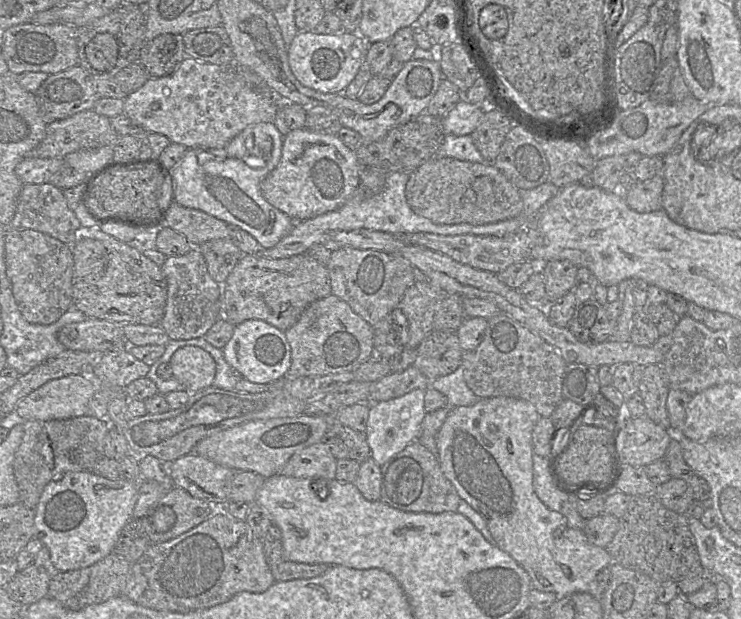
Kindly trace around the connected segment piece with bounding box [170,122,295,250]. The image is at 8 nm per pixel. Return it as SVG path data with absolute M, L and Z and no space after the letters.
M273 122L247 126L229 143L219 149L187 149L180 162L171 170L173 201L180 206L203 211L227 225L235 225L260 244L262 250L274 247L286 236L295 224L288 215L269 204L262 196L261 181L273 170L281 159L283 136Z

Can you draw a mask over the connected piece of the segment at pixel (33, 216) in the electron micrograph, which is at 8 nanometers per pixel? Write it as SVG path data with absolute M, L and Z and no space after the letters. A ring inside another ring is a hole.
M51 183L23 184L18 196L15 215L7 228L35 230L67 245L74 244L82 235L80 221L68 206L63 190Z

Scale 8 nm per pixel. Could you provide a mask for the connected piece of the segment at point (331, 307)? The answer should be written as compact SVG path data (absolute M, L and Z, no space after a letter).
M330 294L307 306L298 321L285 331L291 349L291 377L325 376L344 371L353 371L374 354L373 327L356 314L347 302Z

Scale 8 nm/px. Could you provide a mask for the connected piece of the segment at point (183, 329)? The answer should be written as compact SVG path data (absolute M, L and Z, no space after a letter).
M197 247L181 256L169 256L161 266L167 282L167 300L159 325L170 340L205 336L222 313L222 285L210 276L203 255Z

